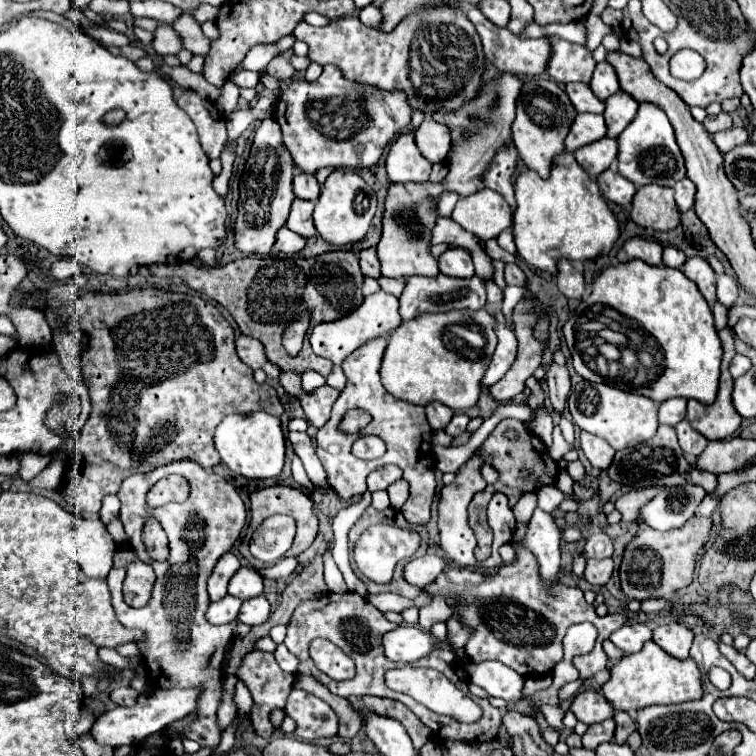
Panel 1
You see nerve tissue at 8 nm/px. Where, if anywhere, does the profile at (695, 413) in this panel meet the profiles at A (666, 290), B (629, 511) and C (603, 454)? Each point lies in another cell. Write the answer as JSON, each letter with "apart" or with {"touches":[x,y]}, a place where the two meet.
{"A":{"touches":[718,377]},"B":"apart","C":"apart"}

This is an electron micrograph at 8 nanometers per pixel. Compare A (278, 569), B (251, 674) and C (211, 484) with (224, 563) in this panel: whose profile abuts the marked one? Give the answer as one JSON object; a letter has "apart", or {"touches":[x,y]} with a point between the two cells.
{"A":"apart","B":"apart","C":{"touches":[216,562]}}

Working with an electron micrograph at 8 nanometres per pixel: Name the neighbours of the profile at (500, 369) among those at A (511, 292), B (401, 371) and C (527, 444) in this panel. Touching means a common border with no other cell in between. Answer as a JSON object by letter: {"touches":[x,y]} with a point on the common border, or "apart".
{"A":{"touches":[505,320]},"B":{"touches":[495,346]},"C":"apart"}

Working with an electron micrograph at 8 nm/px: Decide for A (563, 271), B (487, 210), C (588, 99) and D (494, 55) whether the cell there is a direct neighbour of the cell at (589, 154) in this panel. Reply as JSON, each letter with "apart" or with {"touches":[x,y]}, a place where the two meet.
{"A":{"touches":[582,167]},"B":"apart","C":"apart","D":"apart"}

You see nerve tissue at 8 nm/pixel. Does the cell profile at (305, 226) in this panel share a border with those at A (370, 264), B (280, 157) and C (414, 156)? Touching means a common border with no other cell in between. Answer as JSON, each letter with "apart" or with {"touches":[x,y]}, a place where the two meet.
{"A":"apart","B":{"touches":[289,211]},"C":"apart"}

